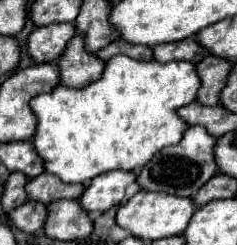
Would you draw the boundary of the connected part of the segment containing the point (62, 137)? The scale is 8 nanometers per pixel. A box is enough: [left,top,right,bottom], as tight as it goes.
[31,55,199,185]

